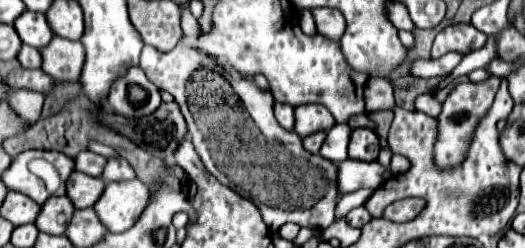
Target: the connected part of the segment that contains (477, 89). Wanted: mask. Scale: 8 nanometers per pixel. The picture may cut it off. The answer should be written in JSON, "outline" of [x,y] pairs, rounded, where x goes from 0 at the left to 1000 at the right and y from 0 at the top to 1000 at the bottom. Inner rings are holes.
{"outline":[[[931,306],[924,331],[878,331],[870,339],[870,355],[851,387],[851,403],[844,411],[844,444],[836,484],[836,565],[832,565],[832,597],[829,597],[829,645],[836,677],[855,677],[863,661],[874,661],[890,613],[901,516],[909,508],[909,484],[916,484],[916,468],[924,468],[924,452],[935,435],[939,395],[950,363],[954,315],[950,306]]]}

